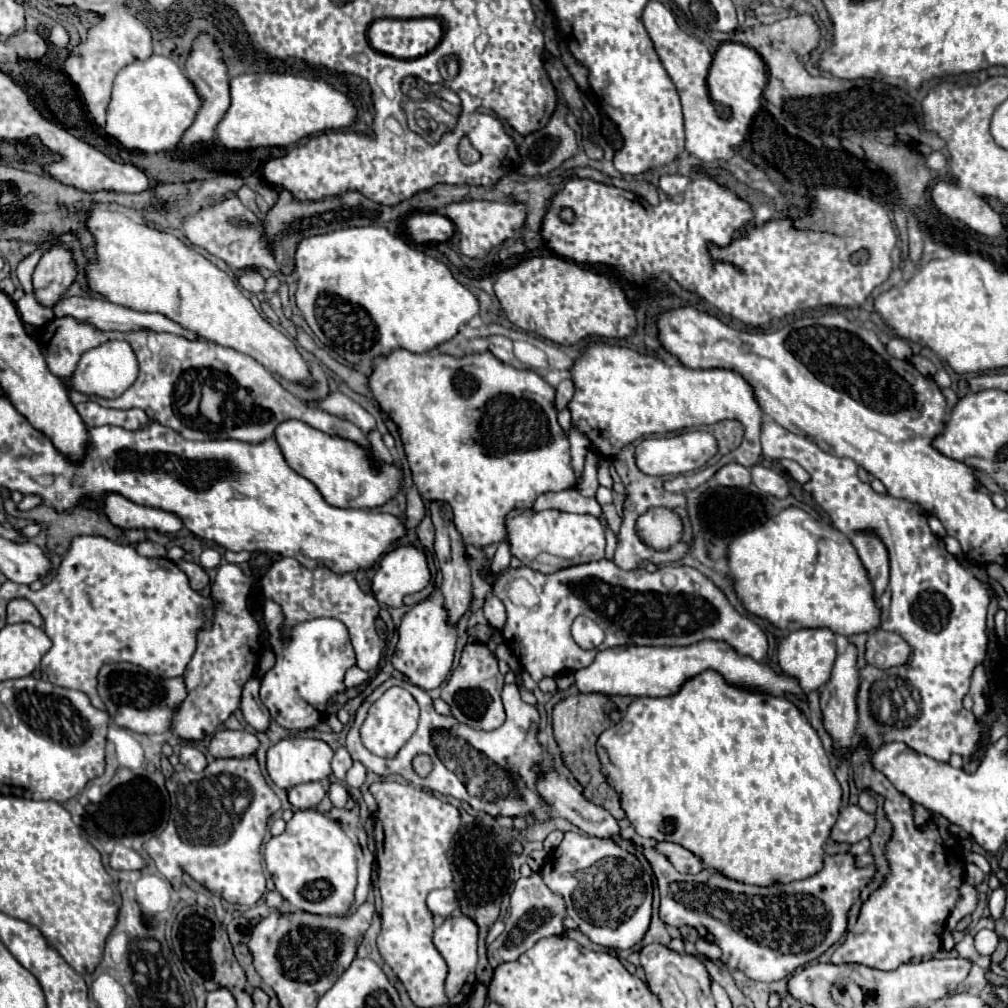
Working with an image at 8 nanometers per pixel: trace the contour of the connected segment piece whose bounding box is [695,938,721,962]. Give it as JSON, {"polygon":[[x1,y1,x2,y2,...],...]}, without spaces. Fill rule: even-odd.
{"polygon":[[699,938,697,942,695,942,695,948,697,948,697,952,699,954,703,954,703,956,707,956,709,960,719,960,719,956,721,956,721,950,719,950,719,946,715,946,715,944,711,944,711,942,707,942,707,940,703,940,703,938]]}

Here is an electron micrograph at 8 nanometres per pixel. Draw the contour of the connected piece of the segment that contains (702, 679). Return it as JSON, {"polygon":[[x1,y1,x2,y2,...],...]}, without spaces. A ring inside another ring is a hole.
{"polygon":[[705,670,699,676,687,680,683,688,669,698,635,698,621,722,611,726,599,736,597,742,597,754,603,766,603,774,607,782,617,790,621,796,621,806,627,814,627,820,635,828,635,832,643,838,653,840,669,840,675,844,681,844,689,852,693,852,705,868,713,868,721,872,725,878,743,882,743,884,755,884,755,886,769,886,775,882,787,884,793,880,809,878,811,874,817,874,823,868,823,846,829,840,831,828,837,820,839,808,841,808,841,796,843,790,831,770,829,756,825,754,821,740,817,732,811,728,807,718,801,714,801,710,789,702,783,696,771,696,771,694,757,694,753,690,731,686,723,680,723,676,715,670]]}

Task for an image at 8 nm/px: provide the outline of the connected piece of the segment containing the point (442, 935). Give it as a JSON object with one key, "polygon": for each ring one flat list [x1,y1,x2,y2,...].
{"polygon":[[457,914,447,918,439,928,435,928,435,936,433,936,435,948,441,952,441,956,445,958,447,966,449,966,449,974,445,980,445,994,449,998,451,1006,463,1004,475,986,475,966,477,966,477,926,471,918,467,918,465,914]]}

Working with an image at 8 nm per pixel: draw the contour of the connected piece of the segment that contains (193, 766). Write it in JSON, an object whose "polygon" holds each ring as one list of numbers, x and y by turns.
{"polygon":[[183,744,181,748,181,764,193,772,199,772,199,770,205,770,207,766,207,760,205,760,205,754,201,750,197,750,195,746,191,744]]}

